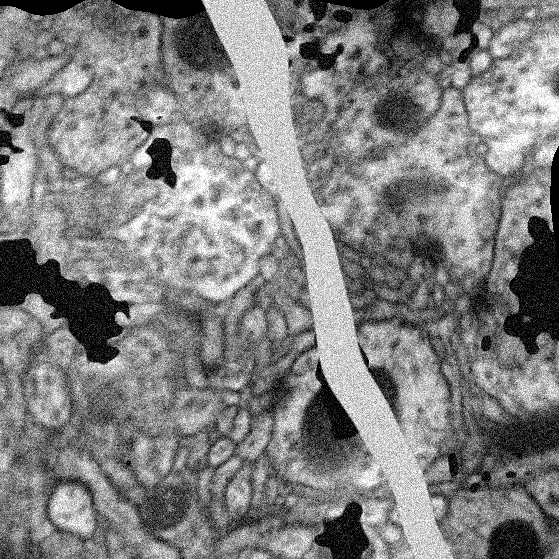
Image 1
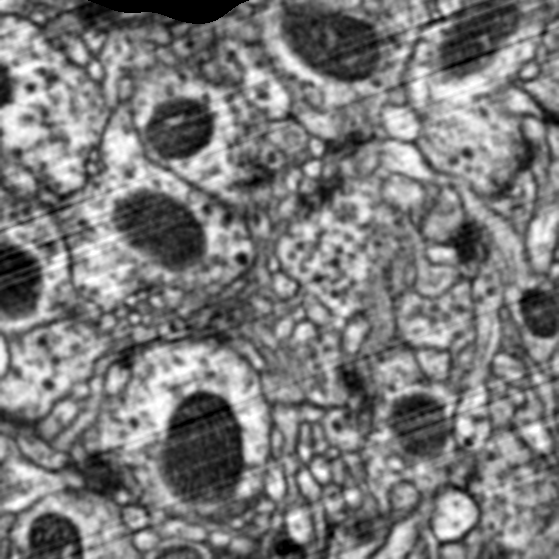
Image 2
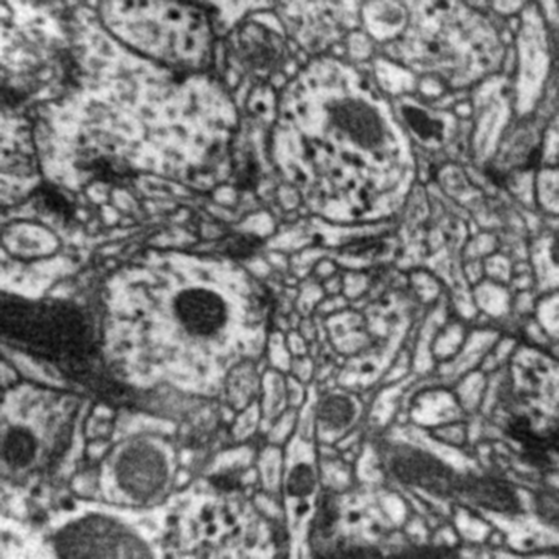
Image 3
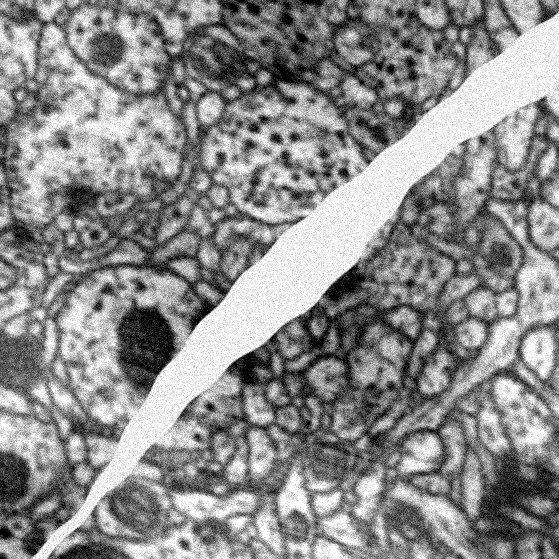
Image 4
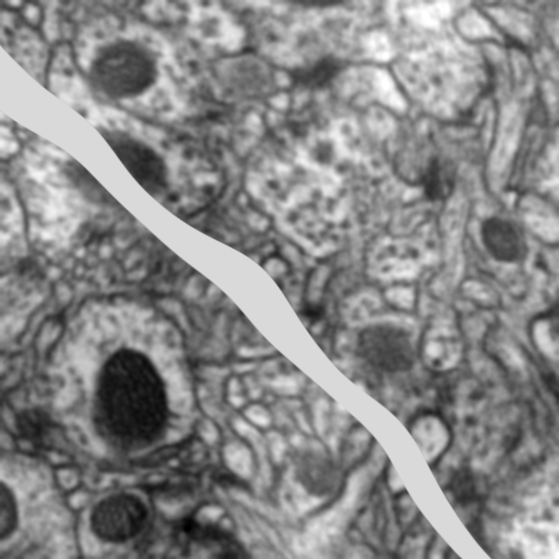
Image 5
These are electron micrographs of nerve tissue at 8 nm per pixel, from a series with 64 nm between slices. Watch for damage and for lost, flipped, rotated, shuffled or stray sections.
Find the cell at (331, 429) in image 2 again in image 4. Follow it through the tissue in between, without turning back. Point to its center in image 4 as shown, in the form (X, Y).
(327, 377)

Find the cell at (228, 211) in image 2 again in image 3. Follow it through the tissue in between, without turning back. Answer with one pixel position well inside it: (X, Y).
(127, 113)

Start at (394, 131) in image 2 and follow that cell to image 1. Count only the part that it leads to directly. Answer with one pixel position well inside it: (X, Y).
(156, 104)

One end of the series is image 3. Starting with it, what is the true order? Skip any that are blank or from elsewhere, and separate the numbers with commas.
3, 4, 1, 5, 2

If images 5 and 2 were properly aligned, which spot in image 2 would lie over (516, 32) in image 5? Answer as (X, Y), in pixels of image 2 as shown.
(554, 107)

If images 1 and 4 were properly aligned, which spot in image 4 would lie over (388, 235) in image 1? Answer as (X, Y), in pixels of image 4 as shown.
(119, 189)

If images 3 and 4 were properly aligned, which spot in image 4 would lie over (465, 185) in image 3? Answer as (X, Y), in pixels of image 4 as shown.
(453, 222)

